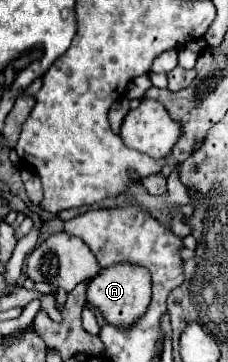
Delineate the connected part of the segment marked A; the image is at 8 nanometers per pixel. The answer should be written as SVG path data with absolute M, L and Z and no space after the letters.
M124 261L124 265L110 265L104 267L96 277L92 277L92 281L88 283L88 303L98 307L106 321L112 325L130 325L134 323L138 317L144 315L148 303L150 303L150 277L148 277L148 269L140 267L140 265L132 265L130 261Z

